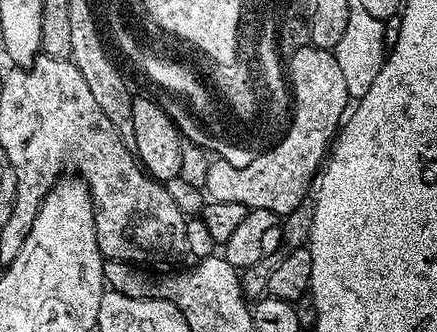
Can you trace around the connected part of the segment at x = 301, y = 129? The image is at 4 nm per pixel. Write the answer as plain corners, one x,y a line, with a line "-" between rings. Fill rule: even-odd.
305,46
287,57
286,62
292,67
292,76
296,76
296,96
300,96
300,116
296,116
296,128
292,128
292,136
288,136
288,140
284,140
284,144
280,144
280,148
276,148
272,156
256,160
256,164
252,164
252,168
244,168
244,172
236,172
236,168
228,168
223,162
209,163
203,187
207,195
218,202
238,202
249,210
254,208
270,210
281,218
288,216
290,210
294,210
309,199
310,189
325,163
326,153
350,108
346,78
342,78
342,69
329,49

